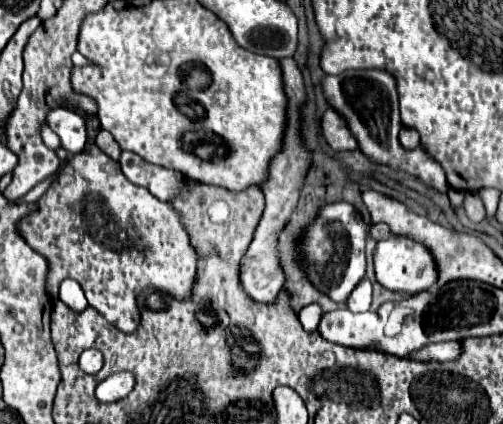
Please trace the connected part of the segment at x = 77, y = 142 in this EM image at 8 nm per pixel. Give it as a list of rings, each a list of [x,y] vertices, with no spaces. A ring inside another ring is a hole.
[[[54,109],[48,113],[50,129],[60,137],[62,147],[74,155],[80,153],[88,141],[88,129],[82,115],[68,109]]]

